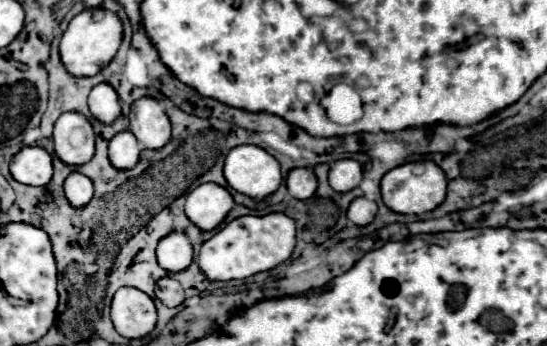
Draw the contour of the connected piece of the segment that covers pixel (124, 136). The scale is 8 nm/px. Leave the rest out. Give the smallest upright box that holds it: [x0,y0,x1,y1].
[109,131,141,169]

